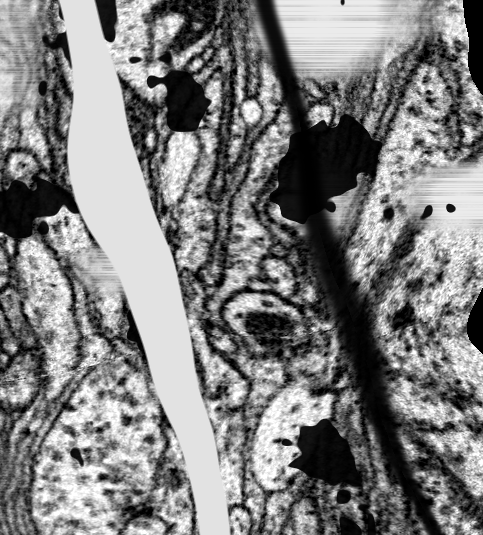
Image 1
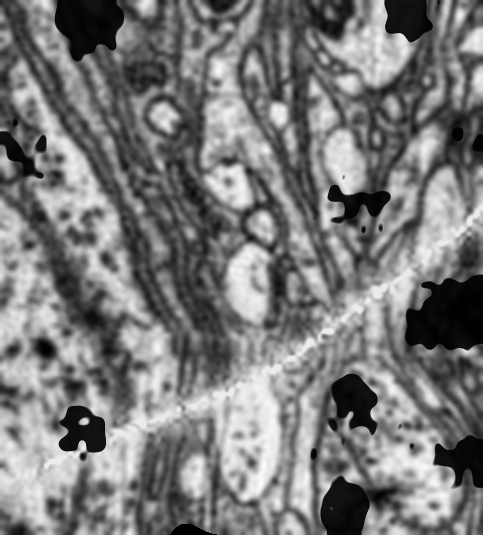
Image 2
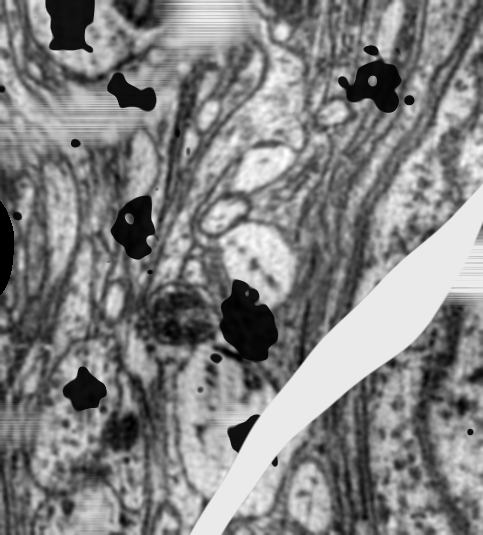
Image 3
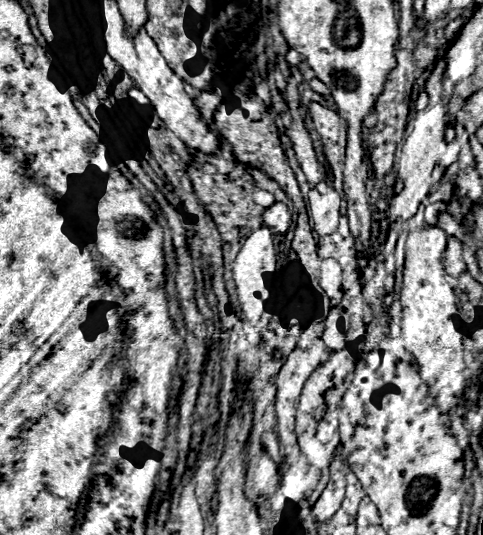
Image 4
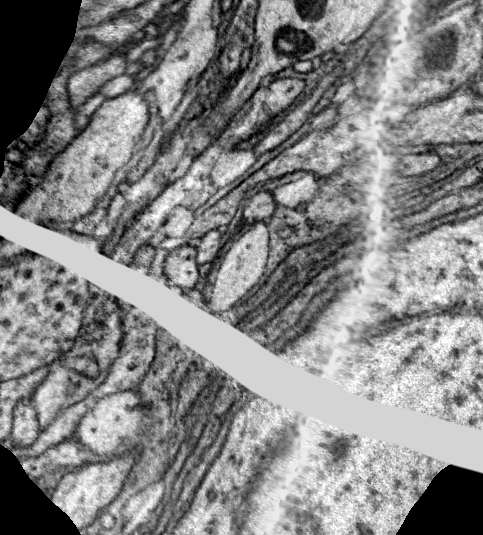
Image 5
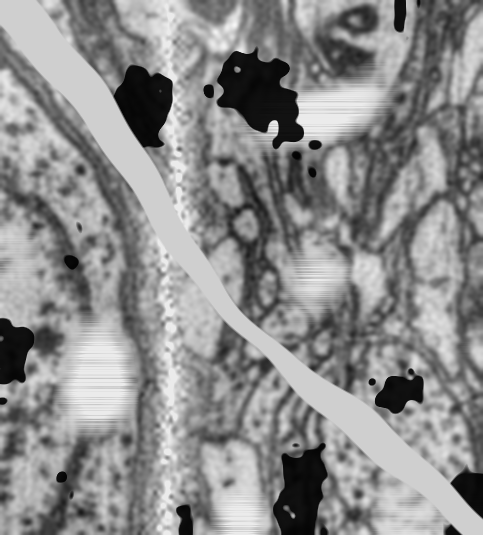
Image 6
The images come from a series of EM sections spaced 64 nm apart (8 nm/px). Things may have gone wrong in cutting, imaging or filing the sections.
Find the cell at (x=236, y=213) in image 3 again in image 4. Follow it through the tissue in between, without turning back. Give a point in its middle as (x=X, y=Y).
(x=277, y=216)

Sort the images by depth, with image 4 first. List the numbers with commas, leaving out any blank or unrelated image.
4, 5, 6, 1, 2, 3

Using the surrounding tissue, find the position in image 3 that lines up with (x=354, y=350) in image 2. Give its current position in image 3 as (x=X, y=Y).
(x=100, y=329)

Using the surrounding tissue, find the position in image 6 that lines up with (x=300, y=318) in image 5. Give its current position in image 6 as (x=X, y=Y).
(x=141, y=283)

